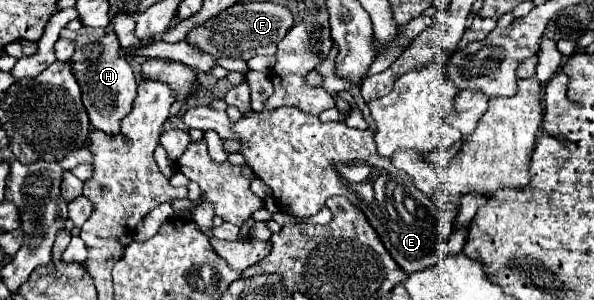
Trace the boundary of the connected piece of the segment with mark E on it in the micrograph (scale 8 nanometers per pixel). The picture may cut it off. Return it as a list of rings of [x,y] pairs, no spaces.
[[[196,106],[188,108],[182,120],[188,128],[214,128],[222,140],[232,138],[242,142],[238,152],[244,154],[246,164],[256,176],[272,188],[274,200],[282,212],[290,216],[314,216],[330,196],[340,194],[366,214],[386,250],[406,274],[426,270],[444,258],[440,250],[452,234],[458,212],[440,214],[432,198],[420,194],[392,160],[378,156],[370,130],[354,130],[344,122],[320,122],[318,116],[298,108],[276,108],[272,114],[252,112],[232,124],[226,112]]]

